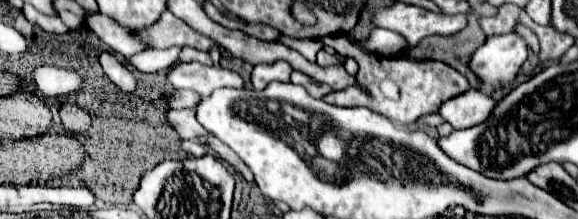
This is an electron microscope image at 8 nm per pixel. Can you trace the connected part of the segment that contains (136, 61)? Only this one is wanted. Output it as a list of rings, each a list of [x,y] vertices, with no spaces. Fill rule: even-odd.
[[[170,47],[164,51],[146,51],[140,53],[138,57],[130,57],[127,62],[135,69],[143,73],[156,73],[170,69],[178,61],[178,47]]]

